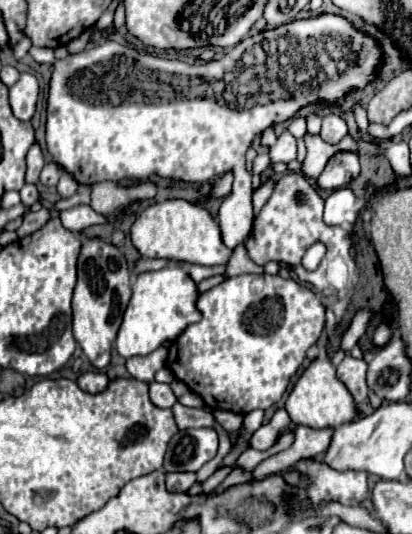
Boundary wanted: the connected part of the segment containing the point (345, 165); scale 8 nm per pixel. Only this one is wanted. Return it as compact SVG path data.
M336 153L326 169L322 171L322 175L318 177L318 187L320 189L340 189L340 187L346 187L352 179L356 179L360 175L360 161L358 161L358 155L354 153Z

